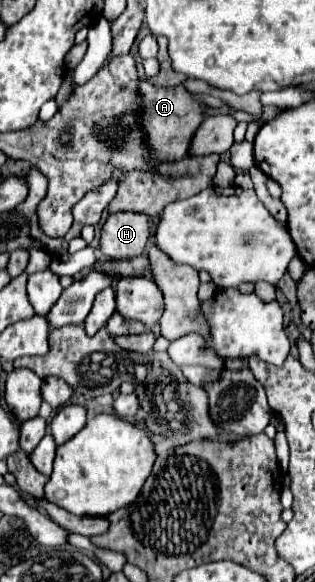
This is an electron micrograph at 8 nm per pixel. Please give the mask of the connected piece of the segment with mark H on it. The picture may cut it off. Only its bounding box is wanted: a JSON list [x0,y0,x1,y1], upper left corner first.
[100,213,152,259]

